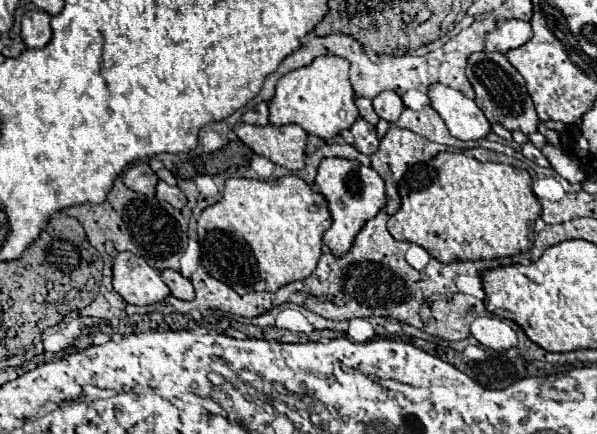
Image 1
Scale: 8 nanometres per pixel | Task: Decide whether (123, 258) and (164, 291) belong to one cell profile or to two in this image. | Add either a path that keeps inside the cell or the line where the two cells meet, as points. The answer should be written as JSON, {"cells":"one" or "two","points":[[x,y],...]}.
{"cells":"one","points":[[130,284]]}

